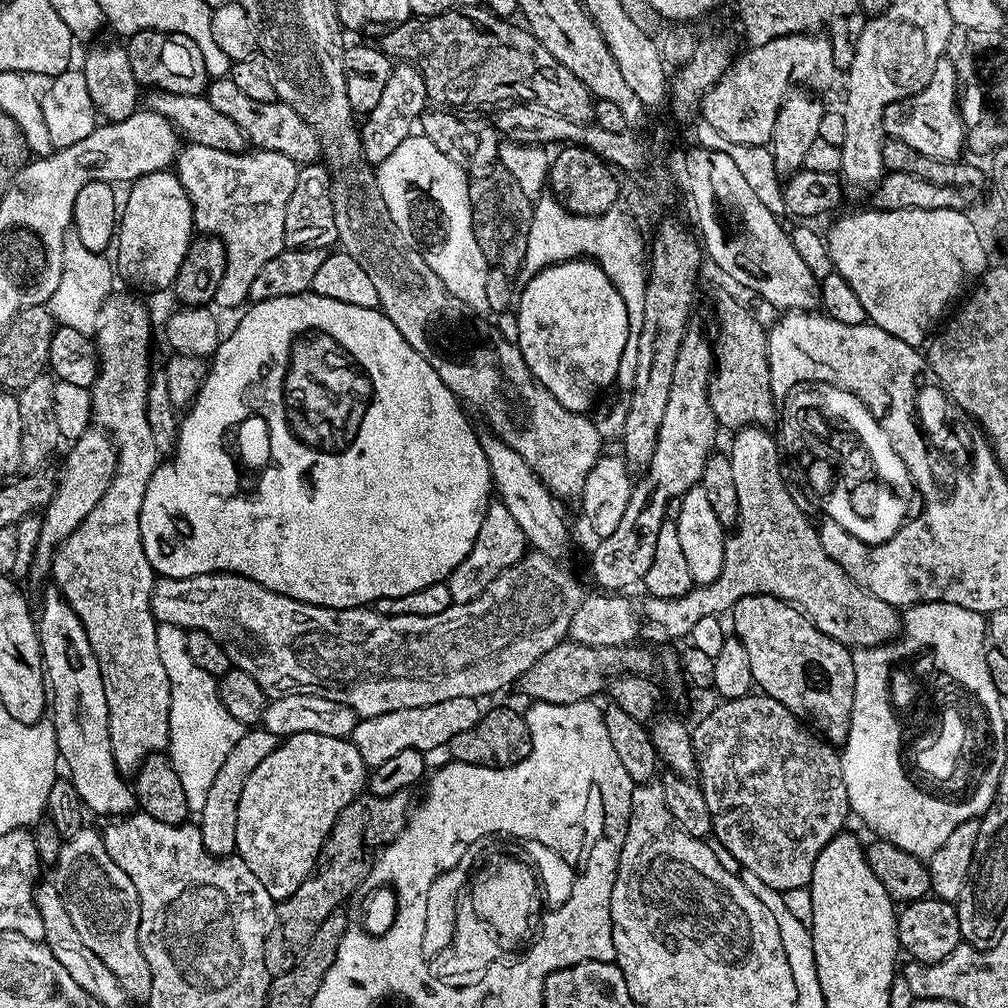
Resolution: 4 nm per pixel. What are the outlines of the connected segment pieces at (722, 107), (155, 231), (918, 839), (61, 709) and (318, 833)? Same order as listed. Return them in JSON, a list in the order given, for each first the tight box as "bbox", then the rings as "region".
[{"bbox":[702,34,838,148],"region":[[[820,34],[774,38],[757,48],[749,47],[747,51],[705,94],[702,119],[710,122],[710,126],[722,134],[722,138],[735,144],[758,148],[771,141],[780,104],[793,86],[803,86],[820,94],[823,88],[835,82],[838,69],[834,66],[832,44]]]},{"bbox":[114,170,194,292],"region":[[[165,170],[139,176],[131,181],[128,197],[123,197],[122,211],[118,216],[118,231],[114,237],[114,268],[124,280],[129,280],[136,288],[153,288],[160,292],[171,289],[178,278],[178,270],[182,266],[182,258],[186,258],[186,250],[194,239],[194,217],[192,215],[192,198],[186,194],[182,182],[175,171]]]},{"bbox":[842,657,954,858],"region":[[[879,657],[878,660],[878,674],[875,676],[864,676],[864,668],[857,666],[854,670],[854,710],[852,711],[852,717],[850,718],[850,730],[848,731],[848,738],[846,741],[846,749],[848,748],[848,756],[846,755],[842,759],[842,774],[844,775],[844,781],[846,782],[846,790],[848,791],[848,807],[856,816],[869,828],[870,831],[876,832],[875,834],[881,840],[889,840],[894,842],[894,846],[898,846],[902,850],[906,850],[906,854],[914,854],[921,858],[927,858],[933,856],[935,852],[942,846],[942,842],[946,842],[946,838],[936,838],[936,836],[944,836],[944,834],[954,834],[952,826],[954,824],[916,824],[916,810],[920,806],[920,800],[924,798],[918,798],[916,790],[914,788],[908,788],[908,780],[904,780],[904,776],[900,776],[900,764],[896,764],[896,738],[886,738],[886,740],[876,740],[876,708],[881,713],[888,714],[888,697],[885,696],[885,683],[883,678],[887,676],[888,659]]]},{"bbox":[42,594,138,818],"region":[[[59,594],[53,596],[52,620],[42,624],[42,647],[45,661],[50,662],[50,673],[47,675],[46,684],[50,689],[50,719],[57,734],[59,759],[64,768],[68,767],[67,775],[78,790],[80,803],[89,813],[97,812],[100,816],[108,816],[104,818],[123,818],[137,811],[138,805],[133,785],[129,781],[127,784],[124,781],[127,779],[116,769],[114,754],[110,750],[108,707],[98,659],[94,658],[94,650],[90,646],[90,639],[86,638],[86,630],[80,625],[78,614],[74,614],[74,610],[63,596]]]},{"bbox":[235,734,366,902],"region":[[[294,734],[285,736],[276,749],[246,778],[242,798],[238,798],[238,834],[235,855],[240,856],[249,870],[266,886],[273,902],[290,898],[298,886],[316,867],[316,859],[342,810],[361,795],[366,788],[366,765],[362,754],[352,745],[351,739],[334,738],[326,734]]]}]

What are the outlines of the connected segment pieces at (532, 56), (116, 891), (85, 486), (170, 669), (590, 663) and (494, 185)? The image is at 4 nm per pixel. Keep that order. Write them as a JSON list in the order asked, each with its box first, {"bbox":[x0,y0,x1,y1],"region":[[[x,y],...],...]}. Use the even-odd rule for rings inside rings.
[{"bbox":[378,6,595,124],"region":[[[483,6],[470,8],[451,8],[449,12],[439,12],[436,16],[409,18],[401,24],[393,24],[388,32],[378,41],[381,52],[388,55],[393,62],[413,64],[421,72],[426,84],[426,94],[429,101],[436,106],[451,106],[456,110],[464,110],[467,104],[498,104],[511,105],[519,102],[535,105],[546,112],[560,115],[579,124],[593,121],[595,99],[592,93],[578,78],[542,46],[538,37],[532,35],[527,27],[520,28],[516,22],[495,16]]]},{"bbox":[54,826,152,1001],"region":[[[85,826],[73,836],[67,837],[62,846],[62,854],[58,854],[54,872],[56,889],[62,902],[66,902],[70,922],[74,922],[74,930],[78,930],[82,942],[86,942],[86,946],[90,946],[90,950],[102,958],[110,974],[118,978],[129,1001],[148,1001],[152,979],[150,962],[146,962],[146,954],[142,954],[142,946],[138,942],[138,890],[134,882],[130,882],[126,870],[119,868],[118,862],[106,854],[103,835],[97,829],[95,832],[91,826]]]},{"bbox":[31,426,116,580],"region":[[[89,426],[77,440],[67,445],[64,465],[56,476],[56,489],[50,502],[42,509],[41,538],[33,554],[31,579],[48,580],[52,570],[52,553],[60,547],[69,534],[77,528],[98,506],[102,494],[111,486],[116,472],[116,445],[113,439],[99,426]]]},{"bbox":[156,622,246,814],"region":[[[160,622],[156,625],[156,633],[158,658],[162,658],[166,678],[170,678],[170,730],[166,755],[182,782],[189,809],[198,814],[202,806],[206,806],[206,793],[218,769],[222,762],[226,762],[230,750],[238,746],[238,738],[244,736],[246,728],[238,722],[238,718],[233,718],[226,706],[222,706],[217,677],[202,670],[202,666],[194,666],[186,650],[185,629]]]},{"bbox":[518,642,654,706],"region":[[[571,642],[559,644],[554,646],[554,650],[546,650],[546,654],[542,654],[542,658],[538,658],[538,662],[520,676],[518,689],[522,695],[528,696],[529,701],[554,702],[557,706],[593,699],[597,695],[595,692],[605,691],[608,681],[614,676],[642,676],[653,671],[654,656],[646,649],[636,647],[591,648]]]},{"bbox":[468,166,534,274],"region":[[[489,166],[477,171],[469,179],[468,193],[474,234],[489,265],[509,274],[519,273],[528,249],[528,227],[532,224],[534,201],[525,195],[510,171],[499,166]]]}]

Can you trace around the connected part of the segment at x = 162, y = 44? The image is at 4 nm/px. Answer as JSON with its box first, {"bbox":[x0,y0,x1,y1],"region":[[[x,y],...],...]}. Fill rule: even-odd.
{"bbox":[126,28,210,96],"region":[[[151,28],[136,32],[127,37],[126,47],[130,58],[130,70],[134,70],[136,83],[148,90],[159,90],[170,94],[190,94],[191,96],[201,95],[210,83],[210,69],[206,66],[202,50],[188,36],[177,38],[175,35],[159,32]]]}

